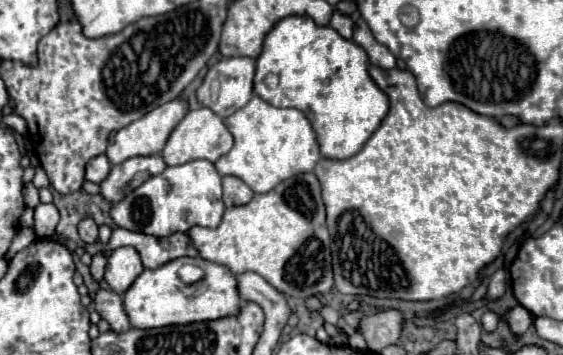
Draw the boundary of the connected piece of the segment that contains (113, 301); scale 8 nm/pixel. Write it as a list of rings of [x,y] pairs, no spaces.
[[[100,288],[94,296],[94,306],[96,306],[98,314],[110,324],[110,328],[114,332],[130,330],[130,322],[128,322],[128,316],[124,312],[124,304],[122,304],[120,294]]]

